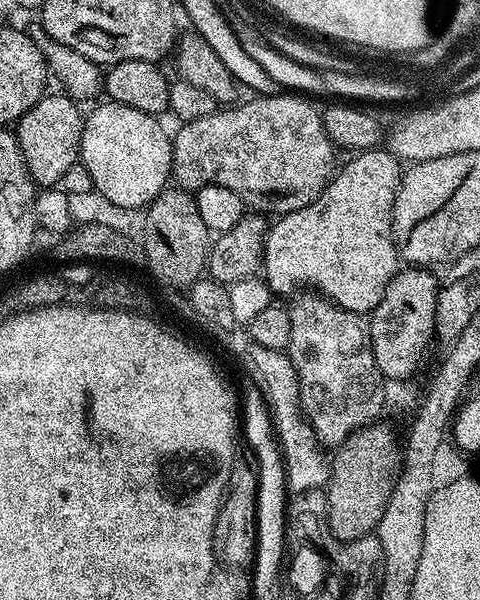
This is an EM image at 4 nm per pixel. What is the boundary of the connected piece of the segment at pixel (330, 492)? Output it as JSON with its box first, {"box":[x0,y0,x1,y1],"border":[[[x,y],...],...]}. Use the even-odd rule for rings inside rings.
{"box":[325,422,403,540],"border":[[[370,422],[363,428],[356,429],[345,438],[345,442],[334,449],[330,457],[331,479],[325,485],[327,494],[327,521],[331,532],[338,540],[360,540],[376,531],[381,522],[381,514],[385,514],[385,506],[389,506],[389,498],[393,498],[393,486],[397,486],[397,478],[403,473],[403,450],[401,436],[384,422]]]}

